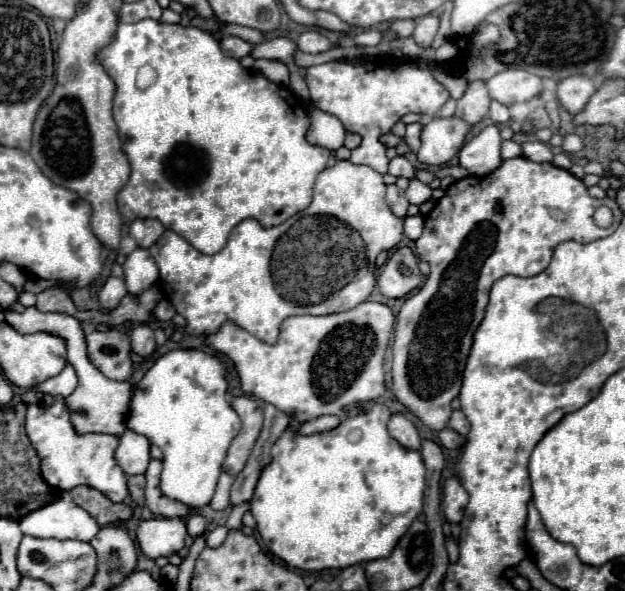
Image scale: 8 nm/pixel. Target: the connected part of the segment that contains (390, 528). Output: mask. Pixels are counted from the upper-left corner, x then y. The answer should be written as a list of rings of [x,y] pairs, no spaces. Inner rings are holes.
[[[374,404],[372,410],[368,410],[366,414],[348,418],[344,422],[340,422],[340,426],[336,426],[334,430],[328,432],[320,432],[320,434],[310,434],[304,436],[298,432],[298,426],[290,426],[286,428],[280,438],[274,442],[272,446],[272,462],[268,466],[264,466],[260,480],[256,484],[254,496],[250,500],[250,512],[256,520],[256,528],[260,532],[262,542],[266,544],[266,548],[278,556],[280,560],[284,560],[290,568],[294,570],[326,570],[326,568],[348,568],[360,562],[368,562],[368,560],[378,560],[384,556],[390,556],[394,544],[400,540],[400,536],[408,530],[408,526],[418,518],[418,514],[422,512],[422,494],[424,494],[424,462],[418,450],[408,450],[404,446],[400,446],[396,440],[392,440],[392,436],[386,430],[386,424],[390,420],[390,410],[384,404]]]

